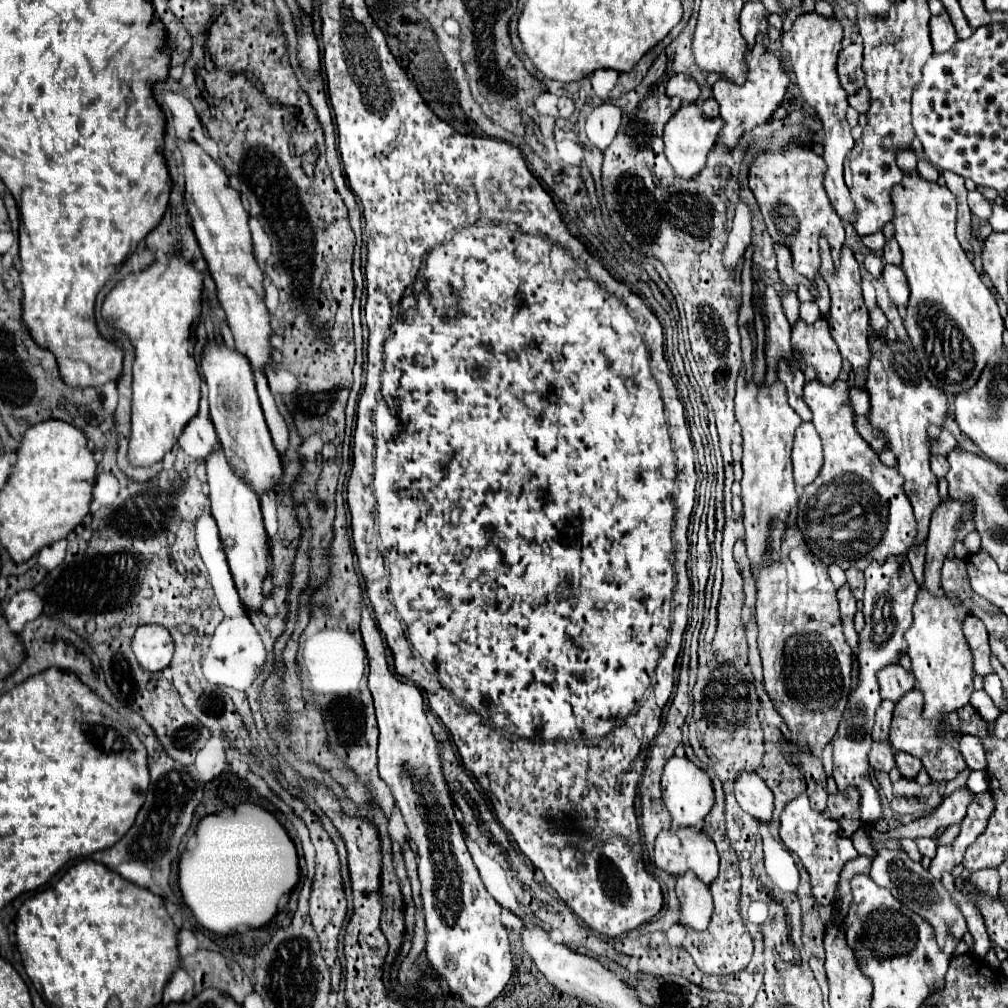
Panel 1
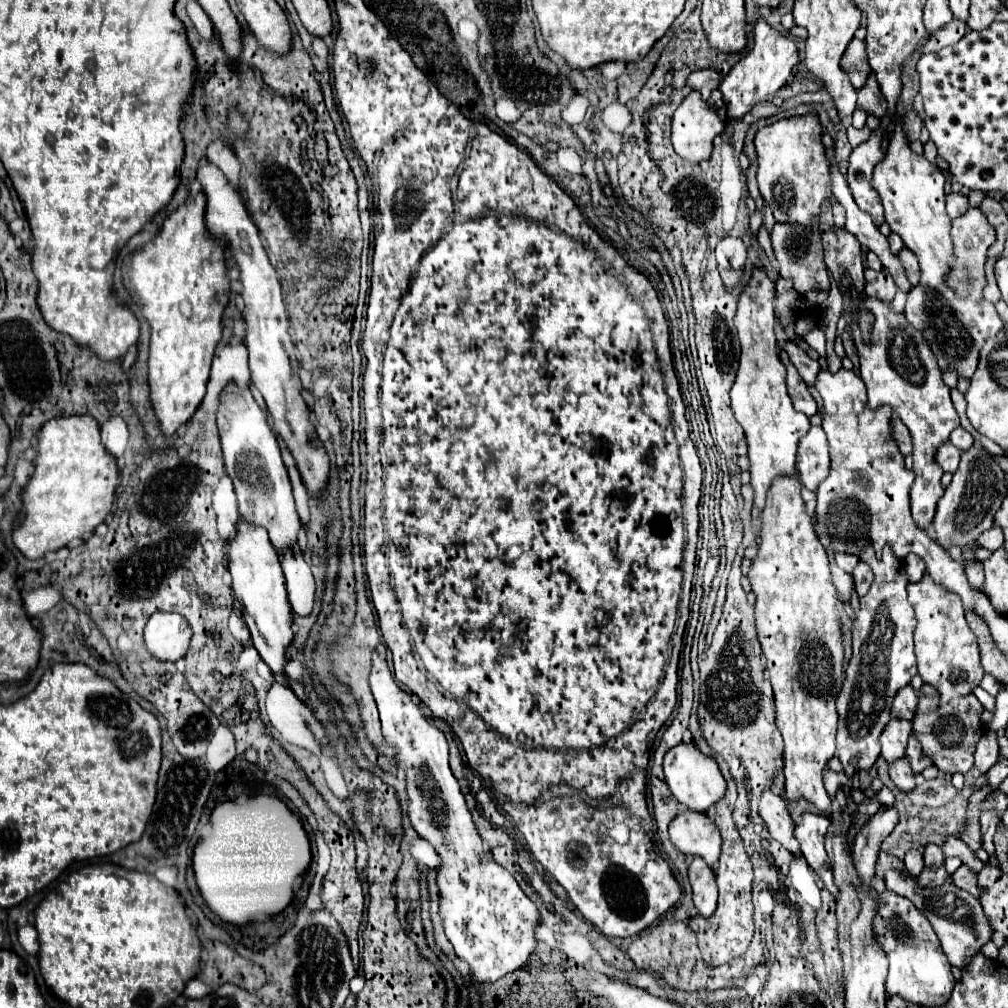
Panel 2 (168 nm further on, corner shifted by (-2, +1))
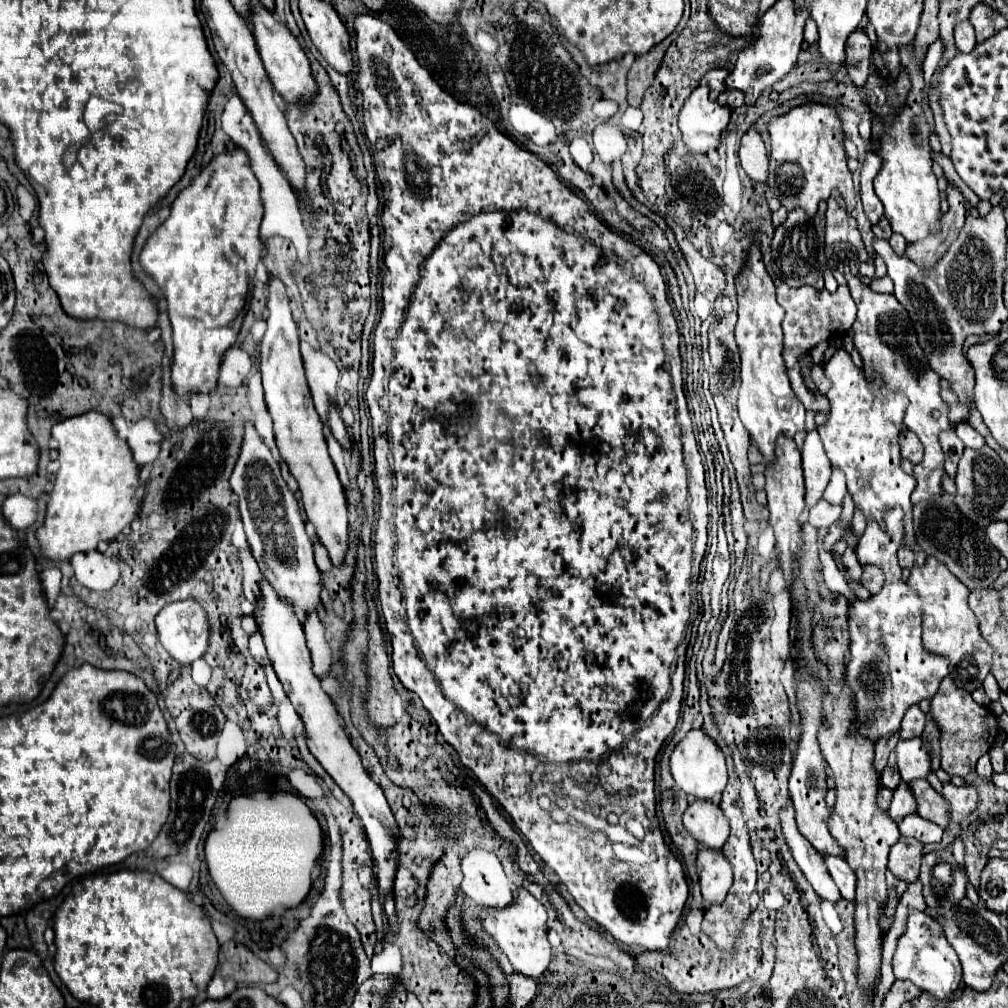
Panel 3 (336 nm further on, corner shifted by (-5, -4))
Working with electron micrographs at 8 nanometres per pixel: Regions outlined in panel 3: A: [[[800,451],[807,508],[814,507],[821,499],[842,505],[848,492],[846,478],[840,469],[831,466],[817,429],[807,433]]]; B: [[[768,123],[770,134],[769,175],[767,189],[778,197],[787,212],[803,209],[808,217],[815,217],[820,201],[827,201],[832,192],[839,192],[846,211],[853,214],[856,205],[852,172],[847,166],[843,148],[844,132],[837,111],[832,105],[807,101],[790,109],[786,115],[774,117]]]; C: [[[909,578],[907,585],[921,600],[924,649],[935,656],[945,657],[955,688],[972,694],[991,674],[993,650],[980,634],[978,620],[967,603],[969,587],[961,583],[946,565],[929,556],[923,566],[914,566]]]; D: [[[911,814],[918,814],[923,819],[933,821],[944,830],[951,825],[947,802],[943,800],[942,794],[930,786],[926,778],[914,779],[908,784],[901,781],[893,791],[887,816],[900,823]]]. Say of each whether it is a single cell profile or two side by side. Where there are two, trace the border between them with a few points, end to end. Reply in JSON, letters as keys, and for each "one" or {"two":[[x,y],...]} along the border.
{"A":{"two":[[832,466],[829,480],[821,493],[821,498]]},"B":"one","C":"one","D":{"two":[[908,784],[914,797],[917,813]]}}

